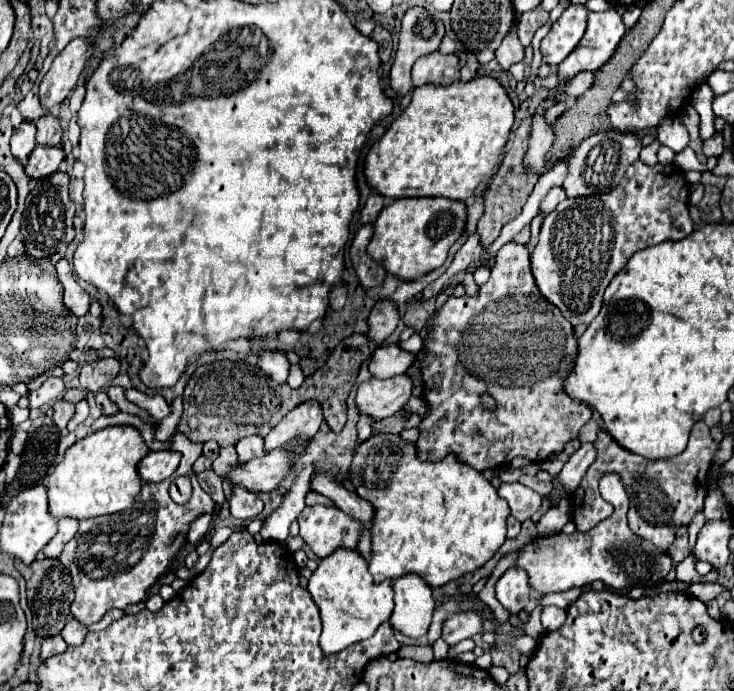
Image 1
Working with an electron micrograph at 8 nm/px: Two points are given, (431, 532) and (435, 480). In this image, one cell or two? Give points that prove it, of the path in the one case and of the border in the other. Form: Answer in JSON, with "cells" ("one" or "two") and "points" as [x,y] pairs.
{"cells":"one","points":[[436,527]]}

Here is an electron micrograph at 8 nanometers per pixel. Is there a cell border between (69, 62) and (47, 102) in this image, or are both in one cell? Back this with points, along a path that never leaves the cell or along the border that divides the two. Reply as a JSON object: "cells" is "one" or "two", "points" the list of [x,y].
{"cells":"one","points":[[48,102]]}

